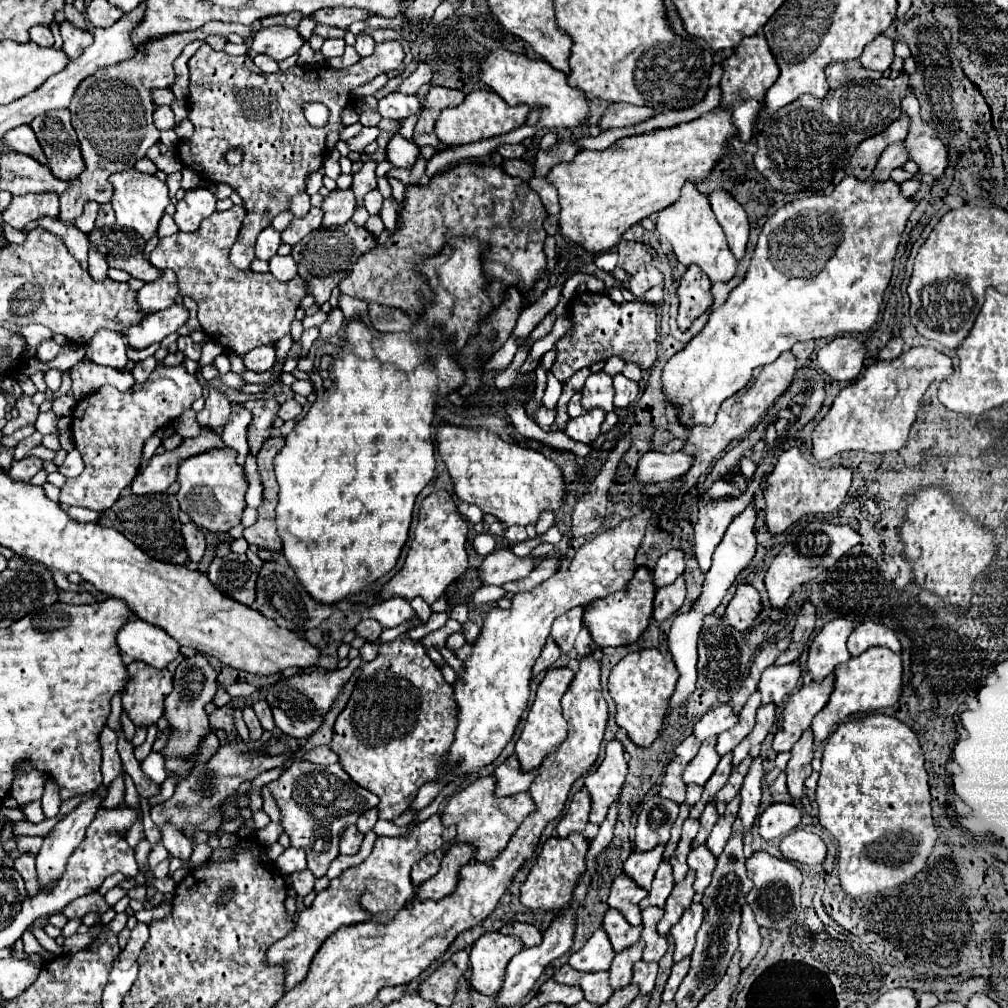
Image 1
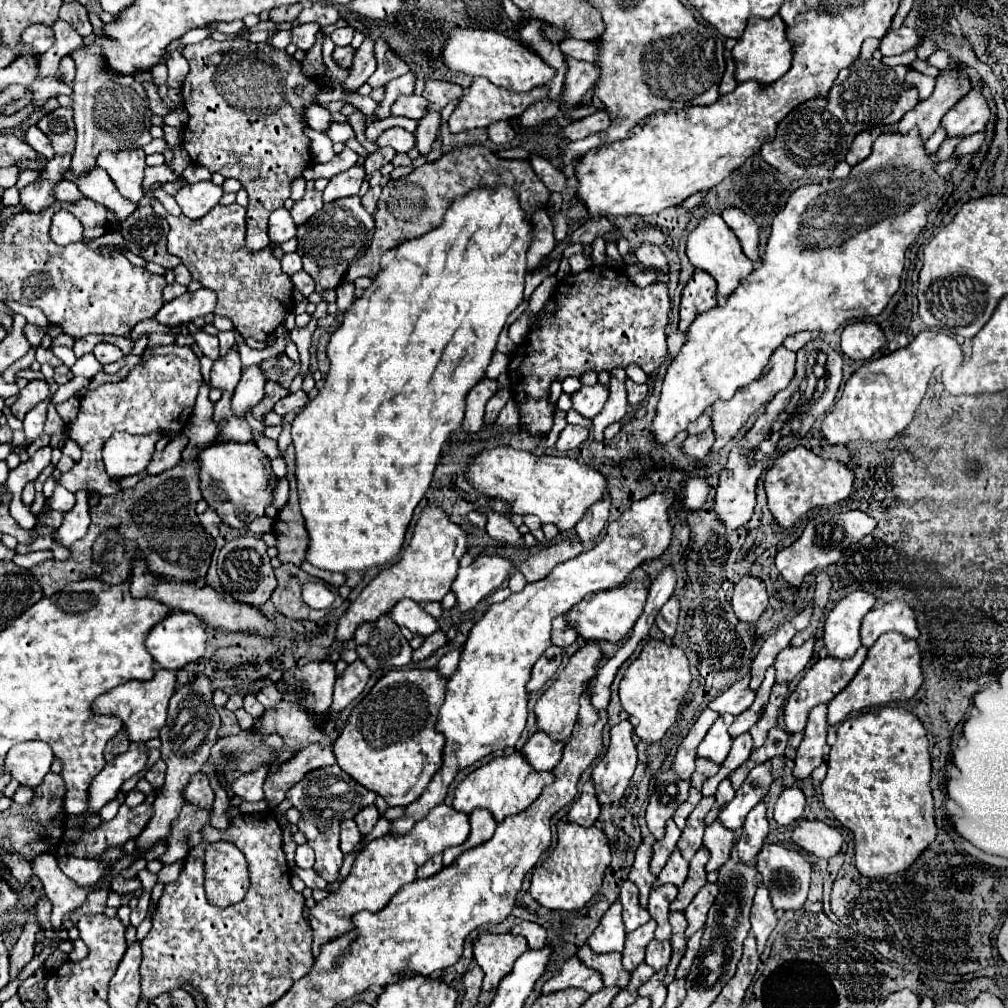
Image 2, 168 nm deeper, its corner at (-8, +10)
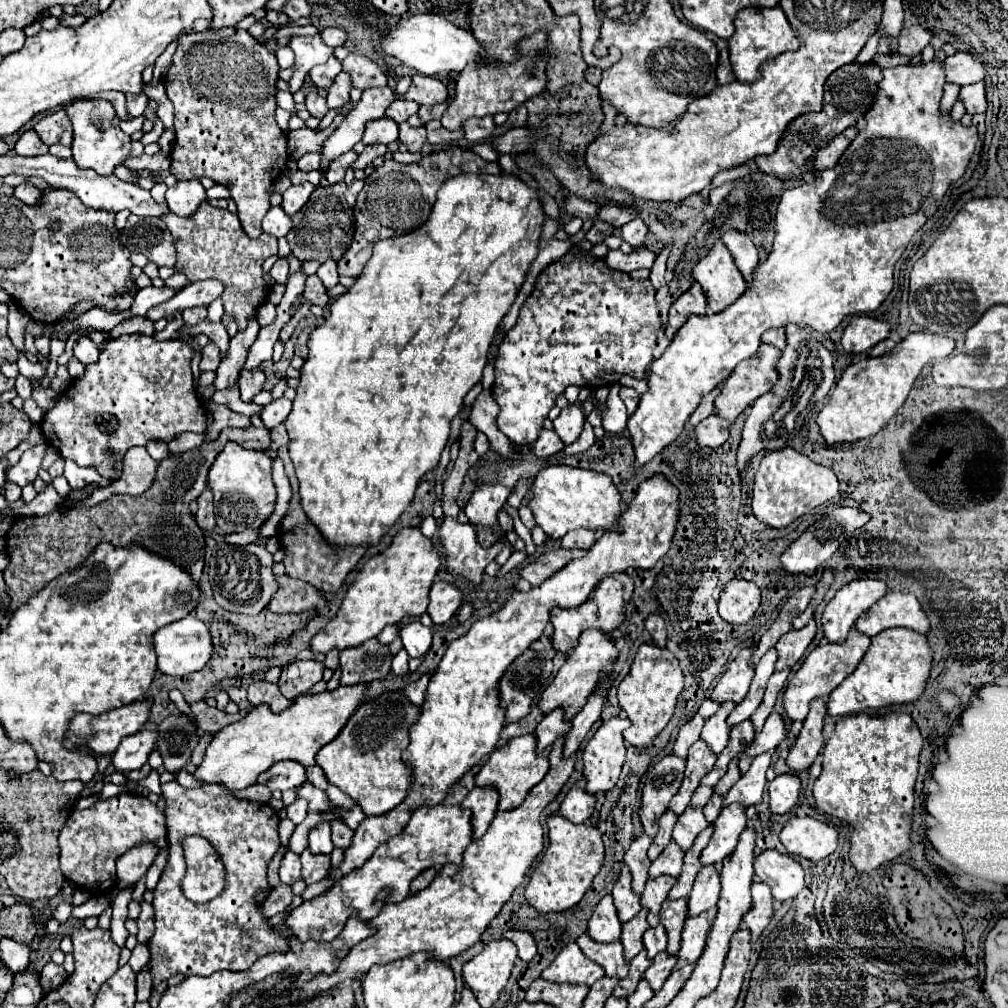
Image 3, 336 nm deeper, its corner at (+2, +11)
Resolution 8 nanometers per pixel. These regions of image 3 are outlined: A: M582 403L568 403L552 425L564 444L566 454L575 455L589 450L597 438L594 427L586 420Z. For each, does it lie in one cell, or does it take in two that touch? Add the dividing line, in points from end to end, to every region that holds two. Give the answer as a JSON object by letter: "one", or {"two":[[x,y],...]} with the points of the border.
{"A":{"two":[[586,420],[582,424],[577,438],[564,445]]}}

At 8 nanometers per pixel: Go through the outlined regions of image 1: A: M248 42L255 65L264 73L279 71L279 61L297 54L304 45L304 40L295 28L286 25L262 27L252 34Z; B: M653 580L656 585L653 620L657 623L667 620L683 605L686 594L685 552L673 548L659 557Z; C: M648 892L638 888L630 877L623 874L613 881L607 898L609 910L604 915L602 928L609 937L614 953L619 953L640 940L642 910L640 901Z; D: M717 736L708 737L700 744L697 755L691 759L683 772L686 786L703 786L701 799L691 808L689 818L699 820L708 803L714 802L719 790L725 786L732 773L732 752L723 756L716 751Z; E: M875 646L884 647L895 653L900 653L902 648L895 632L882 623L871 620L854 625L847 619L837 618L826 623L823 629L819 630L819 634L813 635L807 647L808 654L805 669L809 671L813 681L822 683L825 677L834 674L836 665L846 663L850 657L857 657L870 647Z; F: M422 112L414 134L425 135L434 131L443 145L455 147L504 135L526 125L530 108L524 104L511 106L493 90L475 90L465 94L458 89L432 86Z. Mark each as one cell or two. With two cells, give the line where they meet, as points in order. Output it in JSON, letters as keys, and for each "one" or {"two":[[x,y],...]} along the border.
{"A":{"two":[[252,55],[254,53],[265,53],[278,61]]},"B":{"two":[[683,574],[679,574],[671,582],[657,589]]},"C":{"two":[[609,908],[618,910],[631,925],[641,926]]},"D":{"two":[[720,756],[714,771],[703,786]]},"E":{"two":[[855,625],[845,643],[851,656]]},"F":{"two":[[466,94],[460,103],[445,108],[438,115],[434,122],[434,130]]}}

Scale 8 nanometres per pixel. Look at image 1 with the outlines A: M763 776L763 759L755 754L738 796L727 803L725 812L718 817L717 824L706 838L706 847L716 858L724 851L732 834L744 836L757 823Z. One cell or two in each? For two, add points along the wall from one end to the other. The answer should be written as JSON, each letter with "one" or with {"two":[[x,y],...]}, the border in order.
{"A":{"two":[[739,795],[738,808],[731,825],[732,833]]}}

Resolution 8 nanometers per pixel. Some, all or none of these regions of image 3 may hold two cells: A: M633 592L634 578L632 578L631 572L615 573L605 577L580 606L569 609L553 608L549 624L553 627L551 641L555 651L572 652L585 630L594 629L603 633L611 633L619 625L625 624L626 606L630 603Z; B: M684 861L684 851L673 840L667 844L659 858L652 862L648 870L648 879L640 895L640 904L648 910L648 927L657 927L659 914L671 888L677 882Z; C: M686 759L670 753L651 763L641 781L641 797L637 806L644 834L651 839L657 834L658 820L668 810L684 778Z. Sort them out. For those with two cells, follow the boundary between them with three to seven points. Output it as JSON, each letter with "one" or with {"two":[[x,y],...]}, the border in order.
{"A":"one","B":{"two":[[648,879],[664,874],[672,875],[676,879]]},"C":"one"}

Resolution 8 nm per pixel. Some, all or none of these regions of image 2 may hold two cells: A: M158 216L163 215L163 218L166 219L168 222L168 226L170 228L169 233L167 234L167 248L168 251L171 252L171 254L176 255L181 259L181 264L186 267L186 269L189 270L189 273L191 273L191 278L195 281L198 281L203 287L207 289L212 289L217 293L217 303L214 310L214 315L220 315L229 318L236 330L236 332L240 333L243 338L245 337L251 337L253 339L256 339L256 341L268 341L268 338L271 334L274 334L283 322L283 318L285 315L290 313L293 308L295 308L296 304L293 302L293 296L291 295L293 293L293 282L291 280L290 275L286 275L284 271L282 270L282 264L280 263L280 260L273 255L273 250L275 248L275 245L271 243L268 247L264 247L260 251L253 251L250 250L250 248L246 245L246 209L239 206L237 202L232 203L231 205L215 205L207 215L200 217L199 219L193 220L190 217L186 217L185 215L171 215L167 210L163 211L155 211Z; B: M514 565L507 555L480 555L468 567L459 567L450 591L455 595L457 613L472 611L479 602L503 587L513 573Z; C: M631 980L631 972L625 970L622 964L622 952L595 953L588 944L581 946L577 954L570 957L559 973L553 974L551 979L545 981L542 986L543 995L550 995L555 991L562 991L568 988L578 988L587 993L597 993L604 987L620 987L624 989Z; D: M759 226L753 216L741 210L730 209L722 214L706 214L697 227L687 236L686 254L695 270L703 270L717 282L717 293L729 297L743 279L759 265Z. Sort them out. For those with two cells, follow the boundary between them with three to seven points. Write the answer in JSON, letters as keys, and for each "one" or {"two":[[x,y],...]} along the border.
{"A":"one","B":"one","C":{"two":[[577,953],[580,960],[586,966],[591,966],[601,975],[604,985]]},"D":{"two":[[722,214],[722,220],[735,235],[742,252],[755,264]]}}

